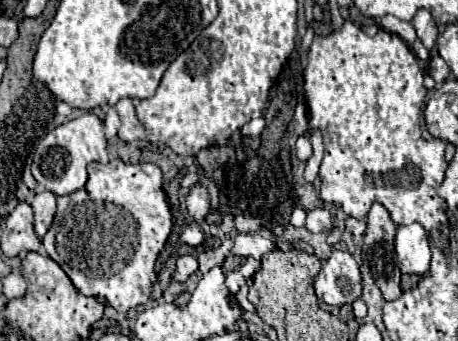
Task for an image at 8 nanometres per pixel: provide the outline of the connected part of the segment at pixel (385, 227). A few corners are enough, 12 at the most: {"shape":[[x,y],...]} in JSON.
{"shape":[[374,203],[362,259],[386,301],[398,299],[396,223]]}

